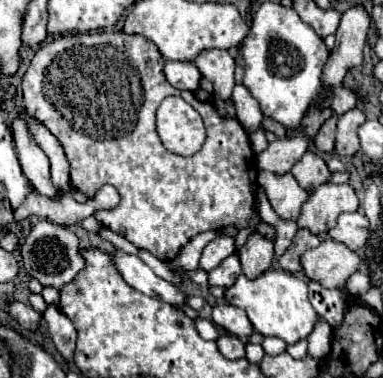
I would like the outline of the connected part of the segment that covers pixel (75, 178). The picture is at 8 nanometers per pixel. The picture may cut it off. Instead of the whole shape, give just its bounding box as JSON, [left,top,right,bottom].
[22,31,276,261]

